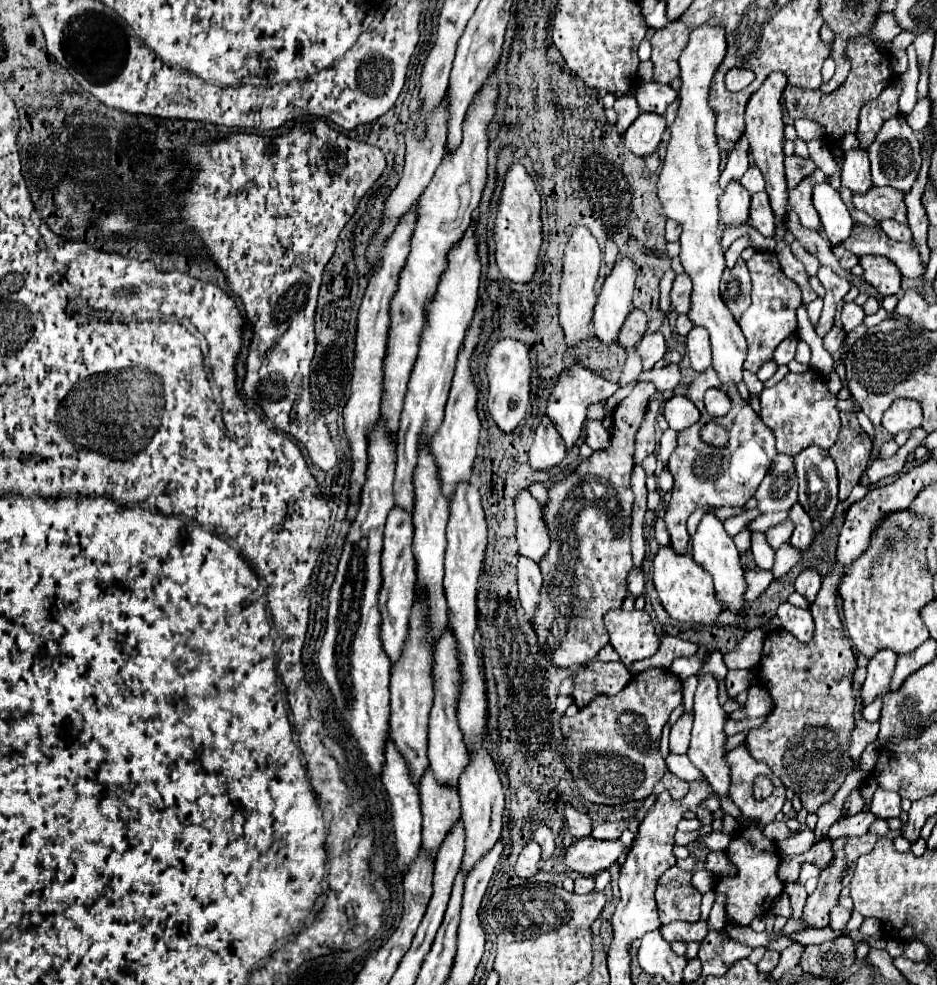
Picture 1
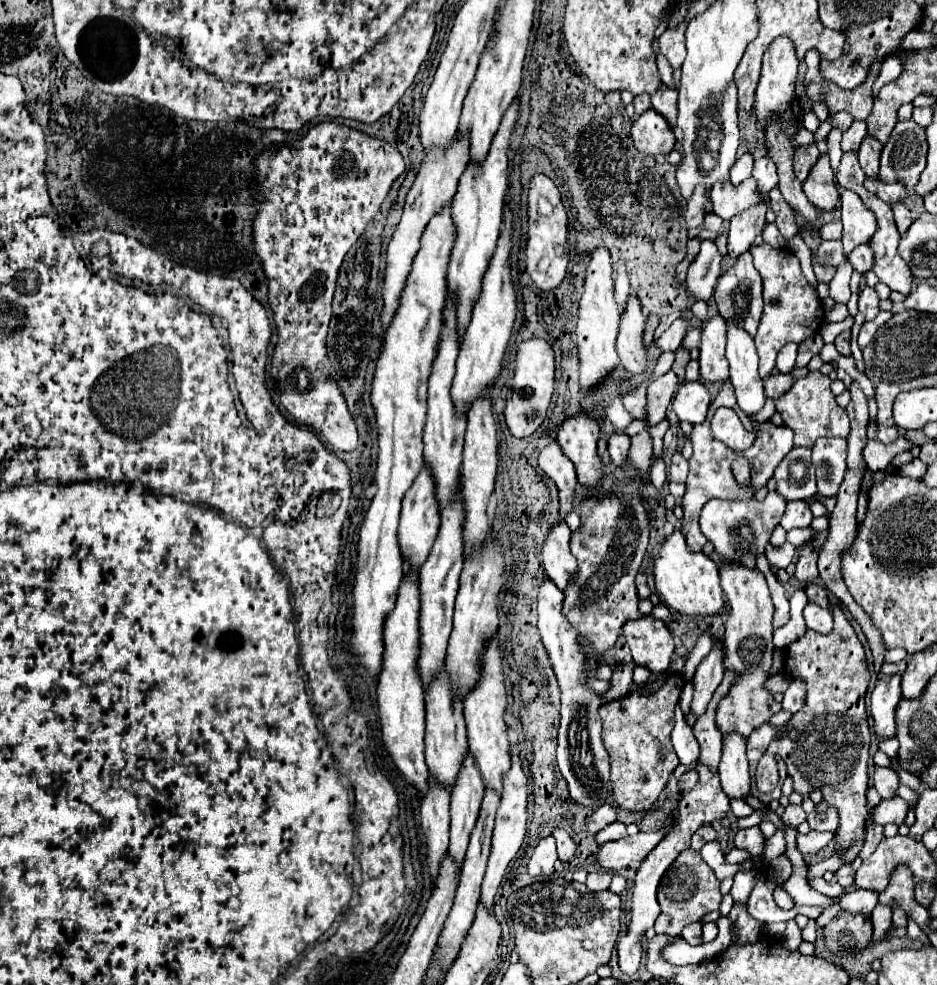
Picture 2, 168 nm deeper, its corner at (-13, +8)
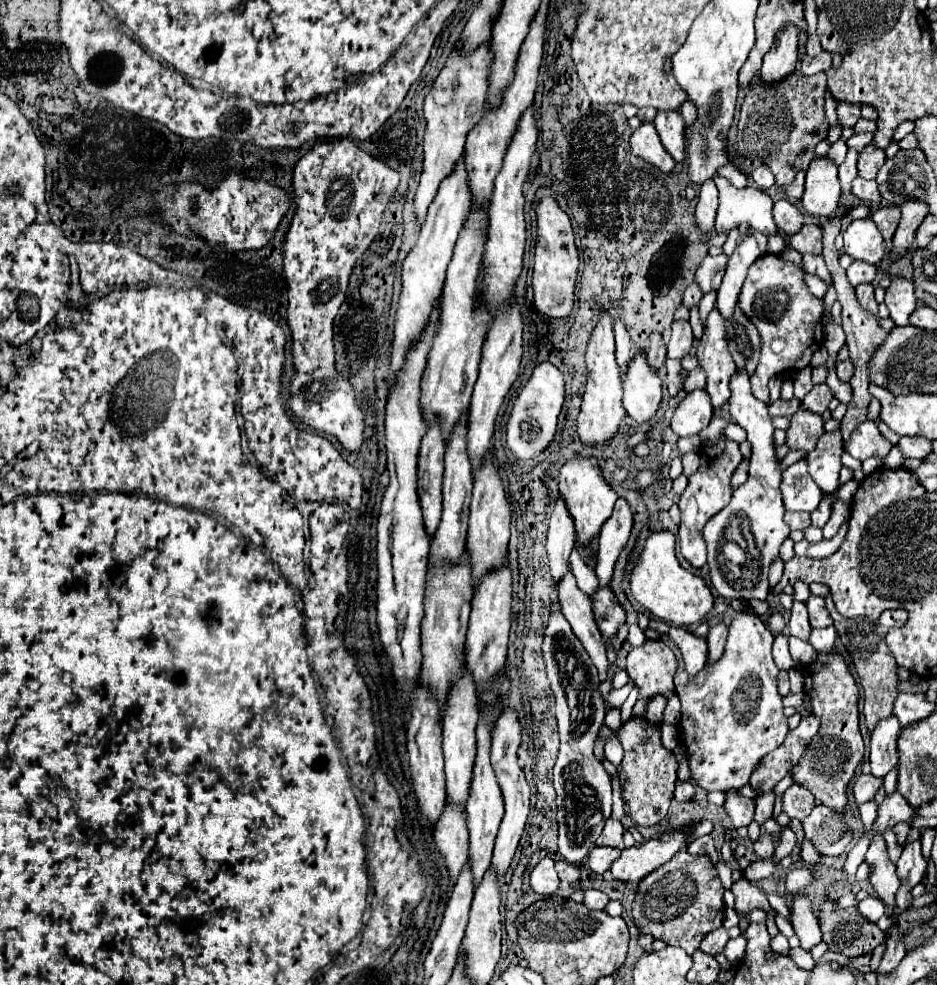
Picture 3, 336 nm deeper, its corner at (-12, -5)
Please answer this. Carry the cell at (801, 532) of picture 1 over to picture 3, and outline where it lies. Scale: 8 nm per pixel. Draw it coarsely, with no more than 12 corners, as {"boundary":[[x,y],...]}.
{"boundary":[[794,603],[788,631],[808,641],[810,623],[804,603]]}

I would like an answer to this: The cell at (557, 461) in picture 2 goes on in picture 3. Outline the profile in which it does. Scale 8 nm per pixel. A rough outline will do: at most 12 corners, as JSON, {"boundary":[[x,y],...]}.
{"boundary":[[558,499],[546,539],[554,587],[570,571],[574,521]]}

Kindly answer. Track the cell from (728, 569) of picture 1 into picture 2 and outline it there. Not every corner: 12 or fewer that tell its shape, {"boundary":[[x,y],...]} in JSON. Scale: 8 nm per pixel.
{"boundary":[[721,562],[731,606],[725,668],[739,670],[717,708],[745,738],[781,704],[765,690],[773,602],[763,572]]}

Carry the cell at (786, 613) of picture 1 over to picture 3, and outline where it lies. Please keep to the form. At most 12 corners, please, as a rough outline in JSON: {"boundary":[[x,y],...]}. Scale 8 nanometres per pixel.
{"boundary":[[834,627],[812,629],[808,643],[818,653],[832,653]]}

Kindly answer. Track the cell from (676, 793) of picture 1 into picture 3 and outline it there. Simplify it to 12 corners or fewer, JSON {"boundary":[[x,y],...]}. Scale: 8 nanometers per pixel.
{"boundary":[[678,781],[674,799],[690,801],[694,797],[694,785]]}

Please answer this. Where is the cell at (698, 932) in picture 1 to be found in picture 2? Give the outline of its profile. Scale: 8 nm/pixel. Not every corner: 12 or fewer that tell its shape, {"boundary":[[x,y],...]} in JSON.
{"boundary":[[695,922],[683,928],[681,936],[689,944],[701,942],[703,922]]}

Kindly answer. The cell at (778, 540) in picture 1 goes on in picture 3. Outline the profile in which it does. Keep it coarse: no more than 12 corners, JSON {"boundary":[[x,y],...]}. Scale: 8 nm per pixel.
{"boundary":[[786,513],[790,529],[804,531],[810,525],[808,513]]}

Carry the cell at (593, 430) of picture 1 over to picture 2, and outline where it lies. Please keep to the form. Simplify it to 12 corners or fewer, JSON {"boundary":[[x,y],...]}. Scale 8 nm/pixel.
{"boundary":[[609,436],[607,450],[617,466],[625,468],[629,436]]}

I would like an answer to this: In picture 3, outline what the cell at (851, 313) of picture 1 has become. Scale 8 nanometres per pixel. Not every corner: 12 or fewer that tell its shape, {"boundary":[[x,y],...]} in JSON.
{"boundary":[[872,283],[856,287],[858,303],[878,315]]}

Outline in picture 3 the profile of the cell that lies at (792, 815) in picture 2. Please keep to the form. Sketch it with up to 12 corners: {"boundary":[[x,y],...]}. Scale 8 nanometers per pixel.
{"boundary":[[782,829],[782,841],[770,859],[780,863],[796,845],[794,831]]}

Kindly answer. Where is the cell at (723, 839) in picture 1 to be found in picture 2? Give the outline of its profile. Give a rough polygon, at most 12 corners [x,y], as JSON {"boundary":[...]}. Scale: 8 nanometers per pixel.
{"boundary":[[759,826],[739,830],[735,848],[747,850],[753,858],[763,854],[765,838]]}

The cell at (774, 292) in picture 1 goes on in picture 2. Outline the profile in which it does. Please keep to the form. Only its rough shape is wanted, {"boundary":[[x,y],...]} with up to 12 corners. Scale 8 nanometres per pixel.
{"boundary":[[751,246],[765,310],[759,376],[787,342],[815,336],[825,312],[789,248]]}

